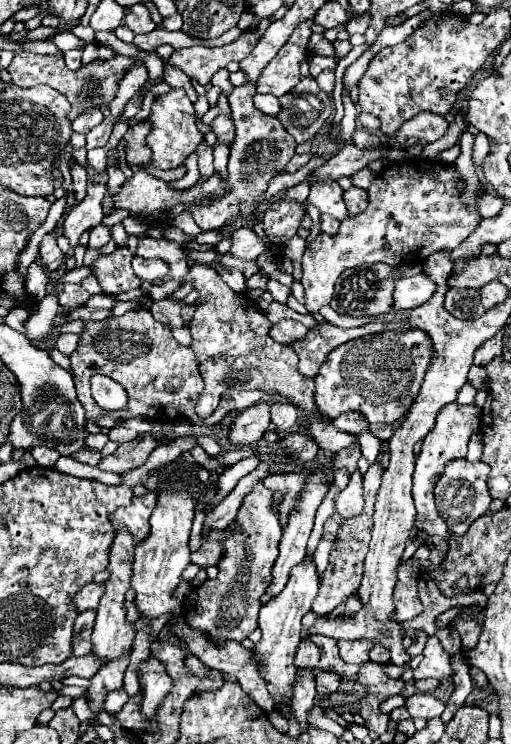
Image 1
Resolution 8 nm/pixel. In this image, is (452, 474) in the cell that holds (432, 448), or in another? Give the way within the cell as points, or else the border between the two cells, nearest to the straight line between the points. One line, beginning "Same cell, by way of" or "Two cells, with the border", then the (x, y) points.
Two cells, with the border (447, 537), (447, 524), (439, 517), (435, 505), (435, 483), (438, 482), (448, 462), (451, 462), (453, 459), (465, 458)

